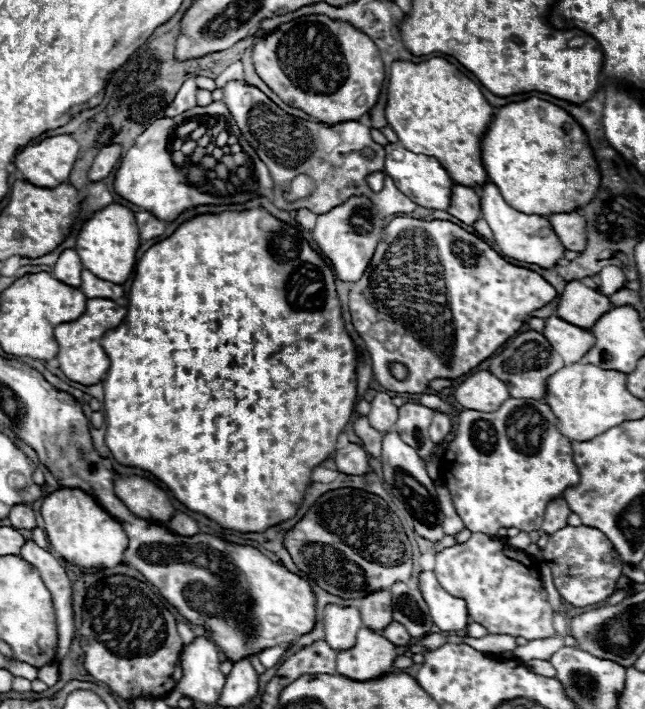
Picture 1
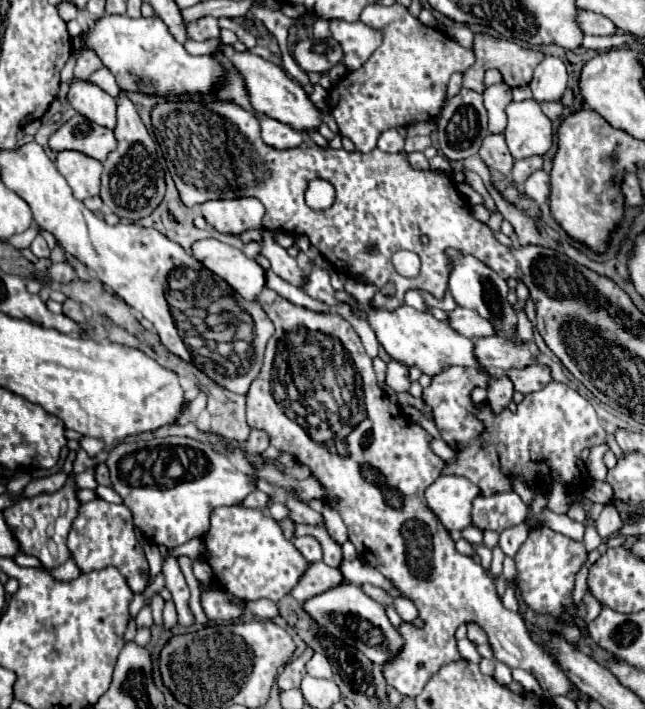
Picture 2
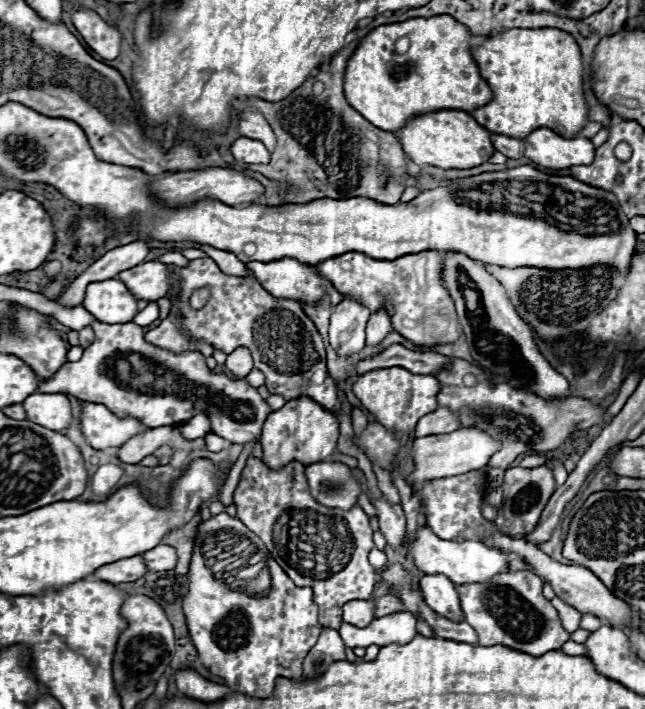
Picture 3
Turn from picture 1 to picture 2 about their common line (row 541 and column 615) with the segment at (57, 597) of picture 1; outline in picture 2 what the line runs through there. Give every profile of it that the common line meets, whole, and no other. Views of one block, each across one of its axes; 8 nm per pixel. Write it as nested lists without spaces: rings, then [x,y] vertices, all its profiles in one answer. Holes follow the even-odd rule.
[[[580,10],[576,14],[576,22],[578,22],[578,26],[582,28],[584,34],[610,36],[610,34],[616,32],[616,26],[606,16],[600,16],[600,14],[594,14],[594,12],[588,12],[588,10]]]

